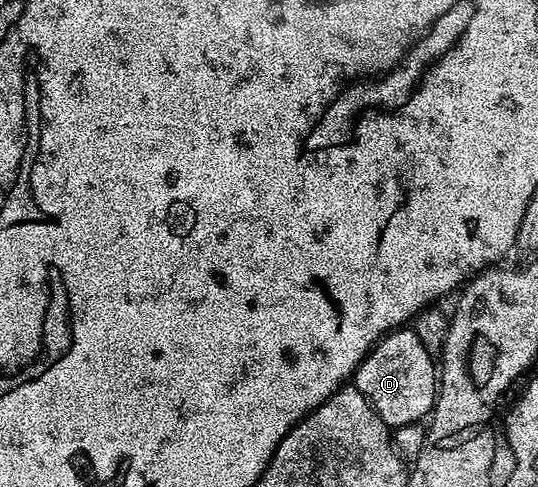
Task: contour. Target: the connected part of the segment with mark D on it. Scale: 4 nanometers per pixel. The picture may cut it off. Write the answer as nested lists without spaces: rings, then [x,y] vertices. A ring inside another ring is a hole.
[[[403,326],[378,339],[374,349],[354,371],[352,387],[368,398],[372,410],[376,410],[387,428],[393,430],[425,421],[429,417],[438,399],[440,376],[436,371],[435,357],[424,348],[413,327]]]

